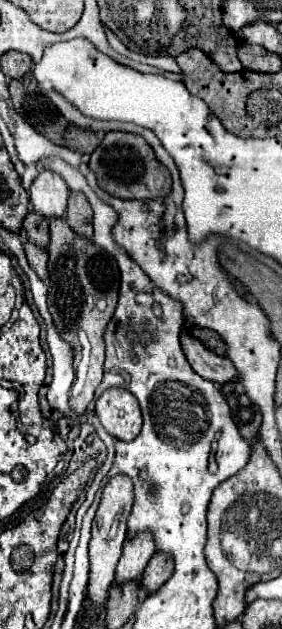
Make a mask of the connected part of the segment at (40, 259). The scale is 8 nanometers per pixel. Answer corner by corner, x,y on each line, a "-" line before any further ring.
26,241
24,249
26,249
26,257
28,257
30,267
38,273
40,279
48,279
48,269
46,269
48,251
46,251
46,247
36,247
32,241

